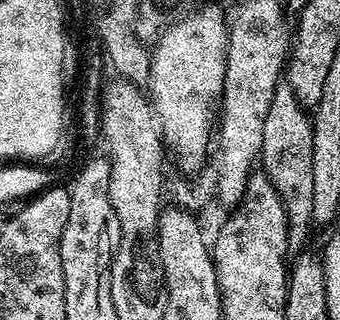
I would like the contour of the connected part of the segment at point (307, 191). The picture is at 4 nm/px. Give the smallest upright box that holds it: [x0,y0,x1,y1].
[260,83,313,251]

